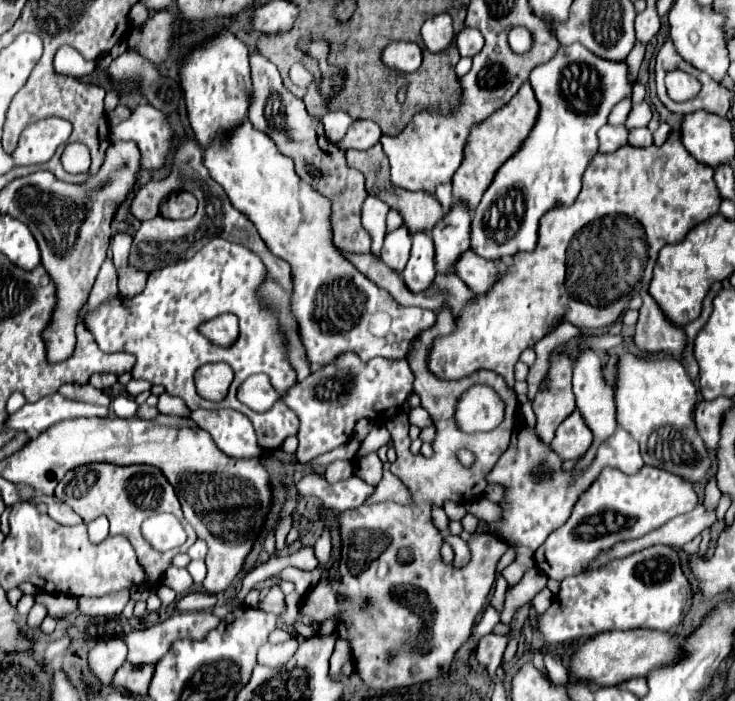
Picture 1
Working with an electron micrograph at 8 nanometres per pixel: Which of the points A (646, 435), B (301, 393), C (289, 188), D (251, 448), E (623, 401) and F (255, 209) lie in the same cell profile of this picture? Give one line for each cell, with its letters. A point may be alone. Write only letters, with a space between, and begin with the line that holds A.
A E
B
C F
D

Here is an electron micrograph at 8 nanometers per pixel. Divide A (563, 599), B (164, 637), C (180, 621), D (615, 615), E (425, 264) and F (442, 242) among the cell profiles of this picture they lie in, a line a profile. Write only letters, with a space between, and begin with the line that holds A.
A D
B C
E
F

